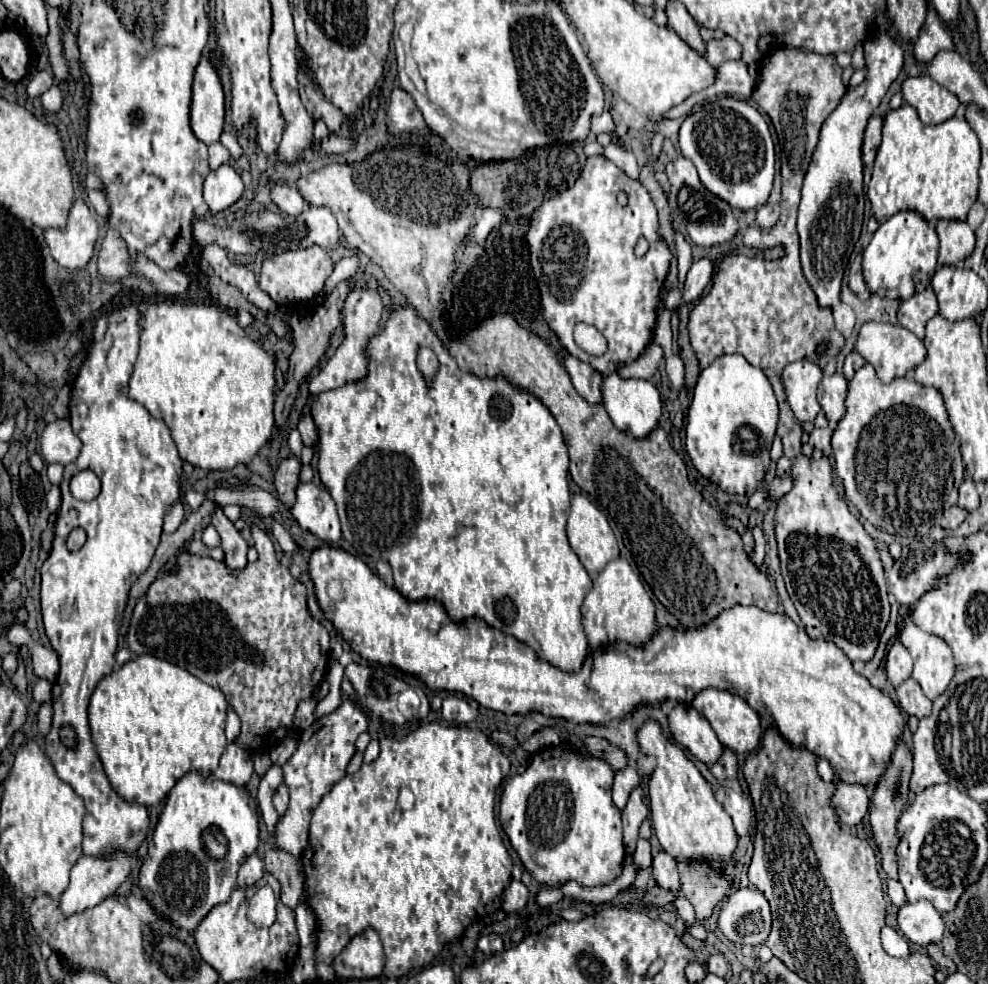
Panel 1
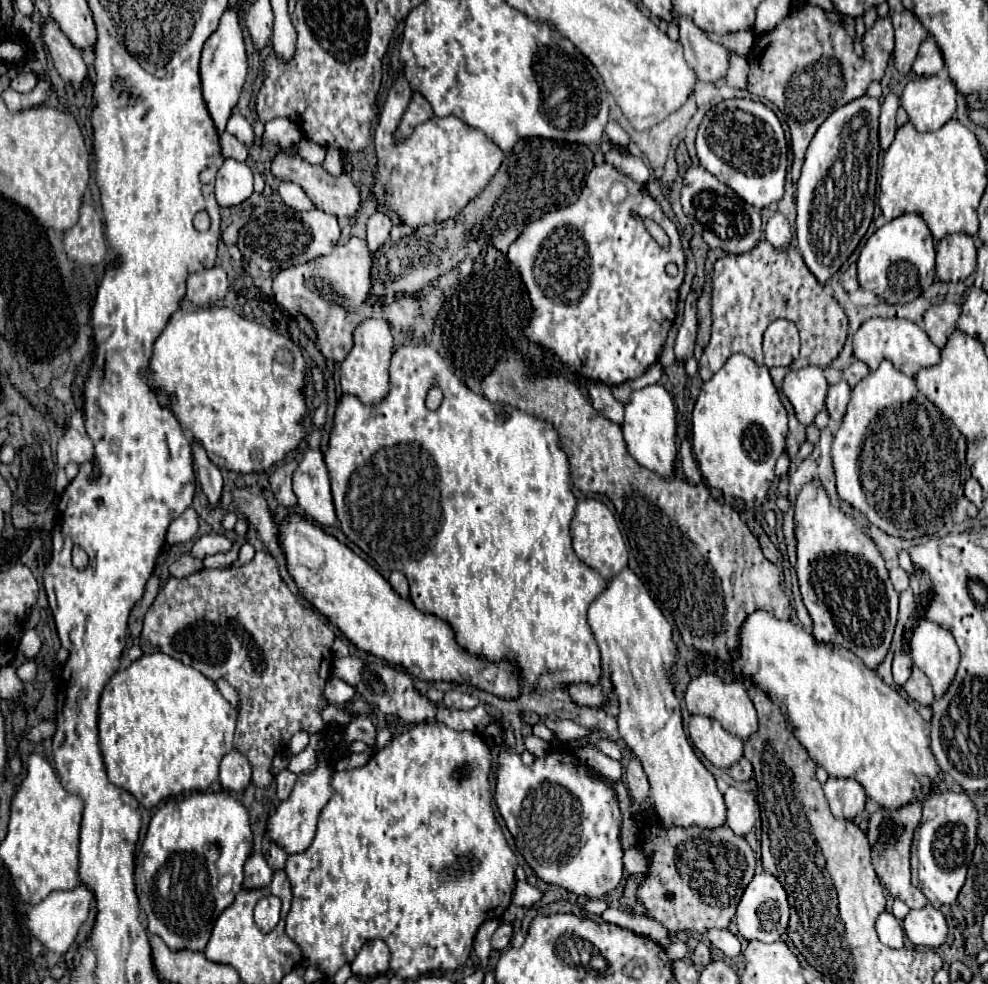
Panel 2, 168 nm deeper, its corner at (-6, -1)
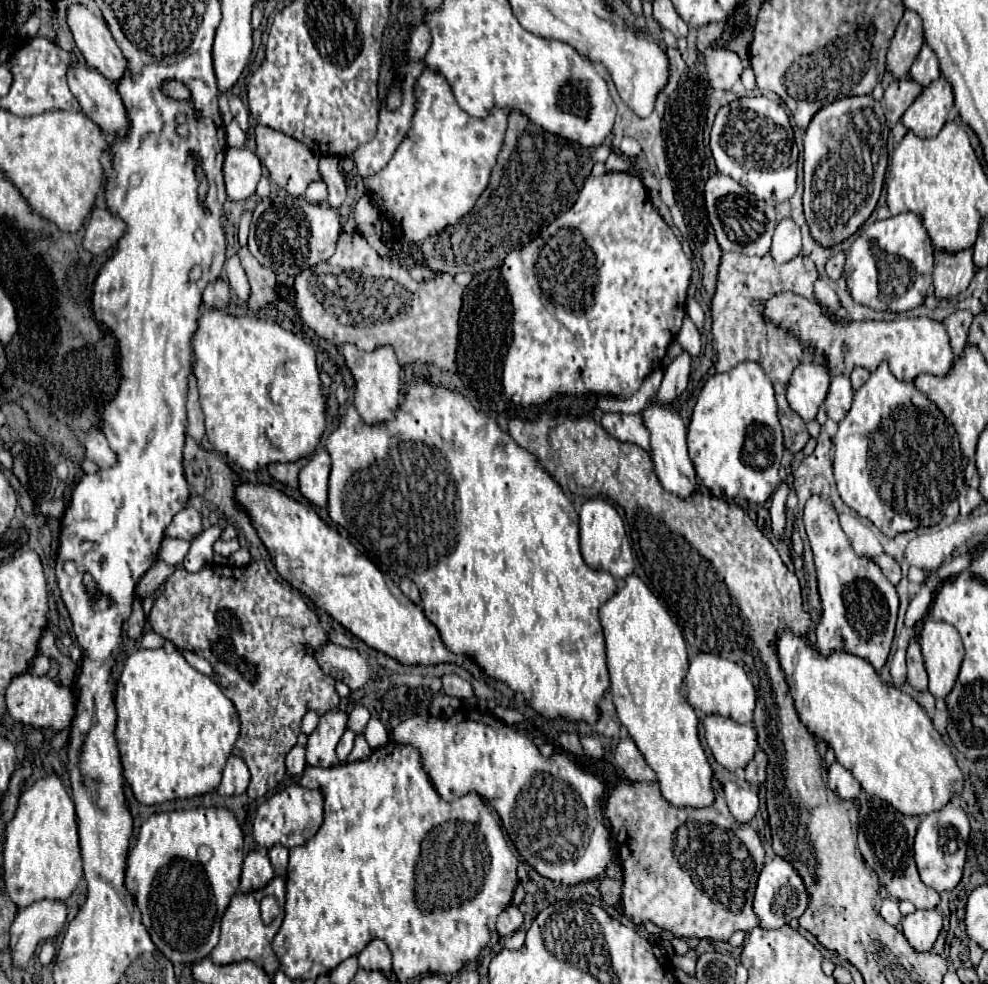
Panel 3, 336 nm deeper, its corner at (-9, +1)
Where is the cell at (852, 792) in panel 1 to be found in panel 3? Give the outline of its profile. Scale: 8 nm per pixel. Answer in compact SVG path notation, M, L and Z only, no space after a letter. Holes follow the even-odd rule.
M833 763L829 767L827 785L835 795L839 795L841 799L847 799L847 801L857 799L861 793L861 785L857 783L857 779L847 769L843 769L839 763Z

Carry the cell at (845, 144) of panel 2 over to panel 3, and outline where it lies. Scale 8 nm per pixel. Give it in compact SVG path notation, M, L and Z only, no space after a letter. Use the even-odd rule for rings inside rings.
M871 95L833 101L811 119L811 125L805 131L803 209L805 209L805 221L809 225L811 237L821 247L833 249L835 245L843 243L845 239L855 235L857 229L875 211L883 187L885 169L887 169L887 135L889 135L889 127L885 123L883 107Z

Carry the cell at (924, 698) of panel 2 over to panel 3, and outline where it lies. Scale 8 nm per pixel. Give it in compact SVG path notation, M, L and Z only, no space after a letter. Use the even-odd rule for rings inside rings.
M911 639L907 649L907 683L917 691L927 691L929 685L929 677L921 657L921 647L915 639Z

